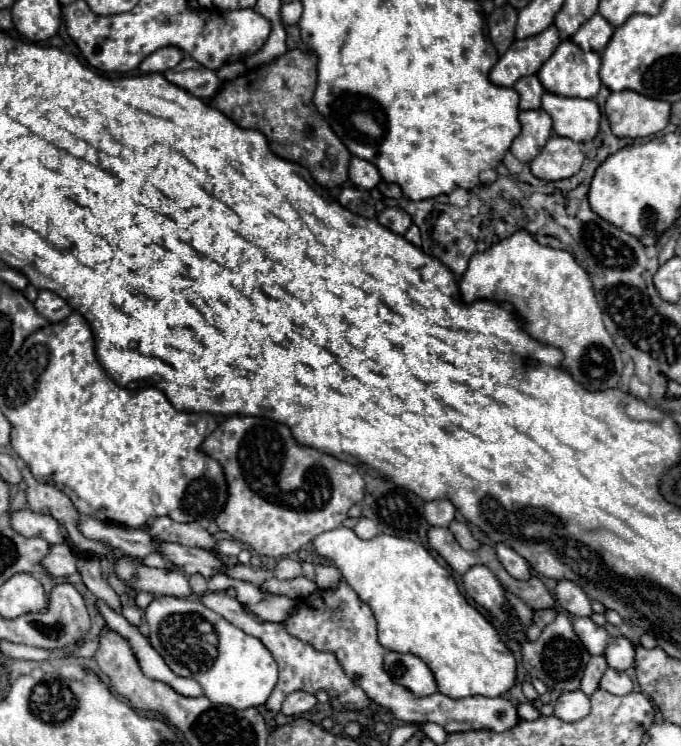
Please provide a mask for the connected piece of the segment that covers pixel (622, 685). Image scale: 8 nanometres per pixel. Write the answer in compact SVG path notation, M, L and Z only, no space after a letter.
M611 668L603 674L603 680L599 686L611 694L629 694L633 690L631 678L625 672L617 672Z

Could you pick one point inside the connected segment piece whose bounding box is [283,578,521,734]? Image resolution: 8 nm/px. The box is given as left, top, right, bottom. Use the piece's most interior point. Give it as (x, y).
(336, 621)

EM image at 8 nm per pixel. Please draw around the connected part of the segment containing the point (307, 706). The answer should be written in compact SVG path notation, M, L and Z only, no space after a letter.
M293 692L289 694L285 700L283 700L283 708L281 712L285 716L299 716L299 714L305 714L309 712L313 706L315 706L315 696L307 694L307 692Z

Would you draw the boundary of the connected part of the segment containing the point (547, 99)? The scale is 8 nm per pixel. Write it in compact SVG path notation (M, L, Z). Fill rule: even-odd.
M553 92L543 94L543 110L551 112L553 132L575 142L589 142L599 132L601 110L595 100L567 98Z

